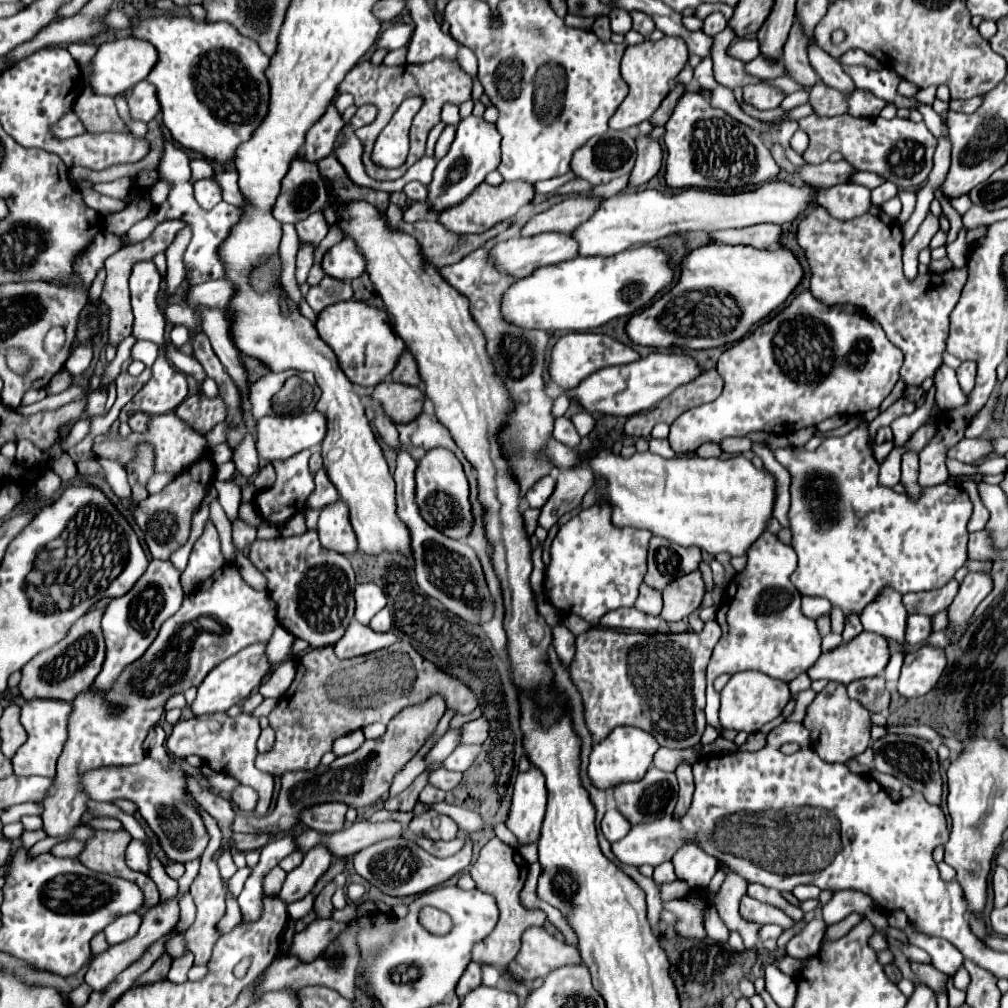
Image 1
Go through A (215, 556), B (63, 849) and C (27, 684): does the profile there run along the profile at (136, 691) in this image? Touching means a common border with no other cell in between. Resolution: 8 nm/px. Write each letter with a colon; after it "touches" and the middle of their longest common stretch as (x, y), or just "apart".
A: touches (198, 587)
B: touches (78, 839)
C: touches (80, 694)

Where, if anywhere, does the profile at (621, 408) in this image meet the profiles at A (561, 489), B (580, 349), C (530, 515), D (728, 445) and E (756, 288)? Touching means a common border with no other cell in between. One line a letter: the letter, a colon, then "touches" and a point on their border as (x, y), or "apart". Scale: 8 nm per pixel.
A: apart
B: touches (600, 369)
C: apart
D: apart
E: touches (669, 350)

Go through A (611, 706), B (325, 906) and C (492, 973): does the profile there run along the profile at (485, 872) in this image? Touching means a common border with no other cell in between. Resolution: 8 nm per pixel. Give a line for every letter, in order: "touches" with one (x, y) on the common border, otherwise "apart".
A: apart
B: apart
C: touches (496, 966)

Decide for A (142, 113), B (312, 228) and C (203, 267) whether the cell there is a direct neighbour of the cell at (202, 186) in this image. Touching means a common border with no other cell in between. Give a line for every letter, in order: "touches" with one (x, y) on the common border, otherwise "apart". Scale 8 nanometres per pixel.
A: apart
B: apart
C: touches (199, 204)

